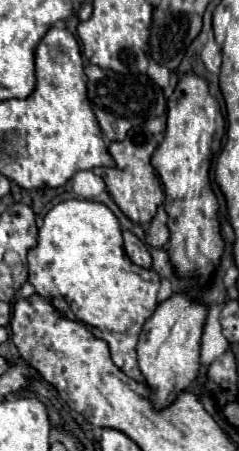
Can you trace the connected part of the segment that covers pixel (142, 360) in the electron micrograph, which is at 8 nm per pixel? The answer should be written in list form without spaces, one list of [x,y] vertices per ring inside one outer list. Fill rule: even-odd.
[[[177,294],[163,304],[157,306],[153,316],[145,322],[143,332],[139,336],[137,344],[137,356],[139,356],[139,370],[145,376],[145,384],[151,388],[151,404],[155,410],[165,410],[169,408],[177,394],[181,394],[199,374],[199,346],[201,346],[201,334],[203,334],[203,324],[205,324],[207,308],[201,304],[191,302],[187,296]]]

